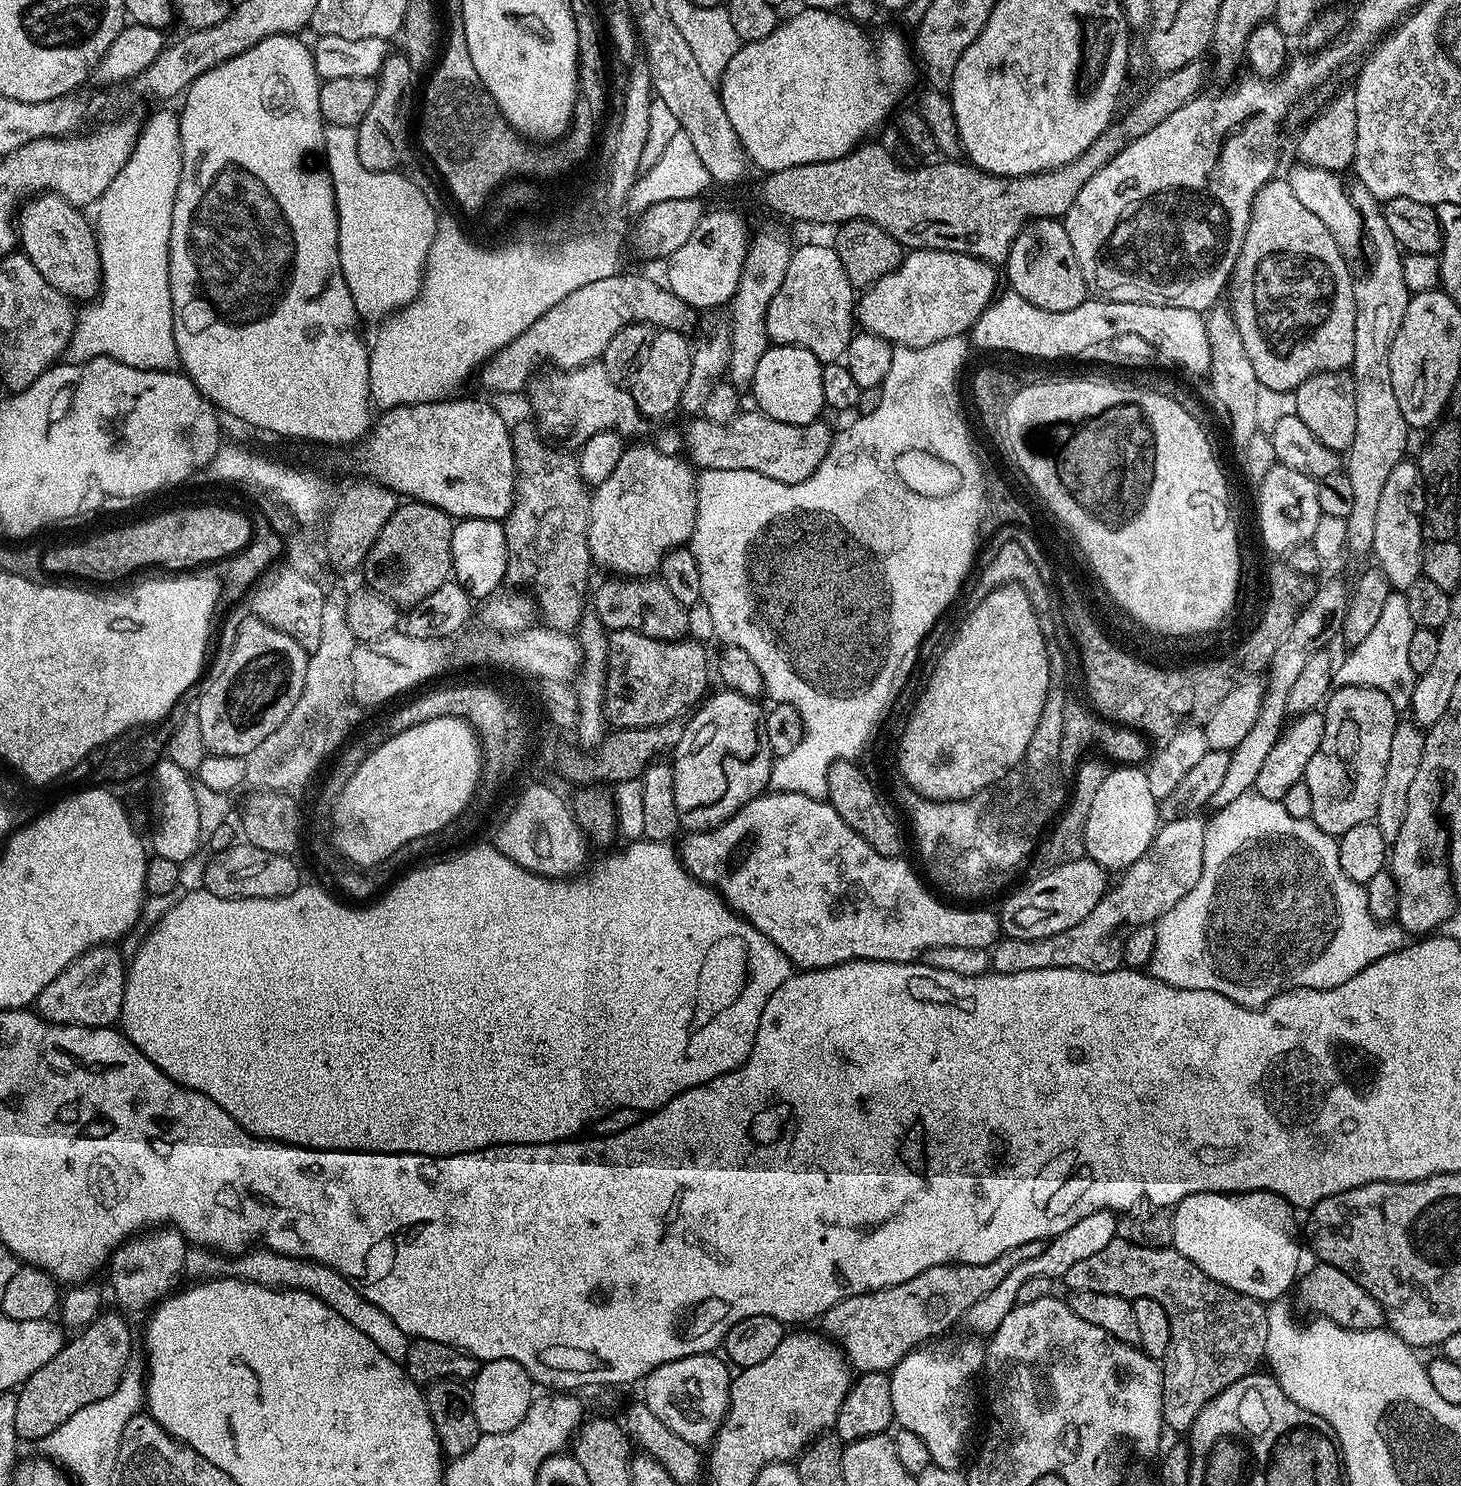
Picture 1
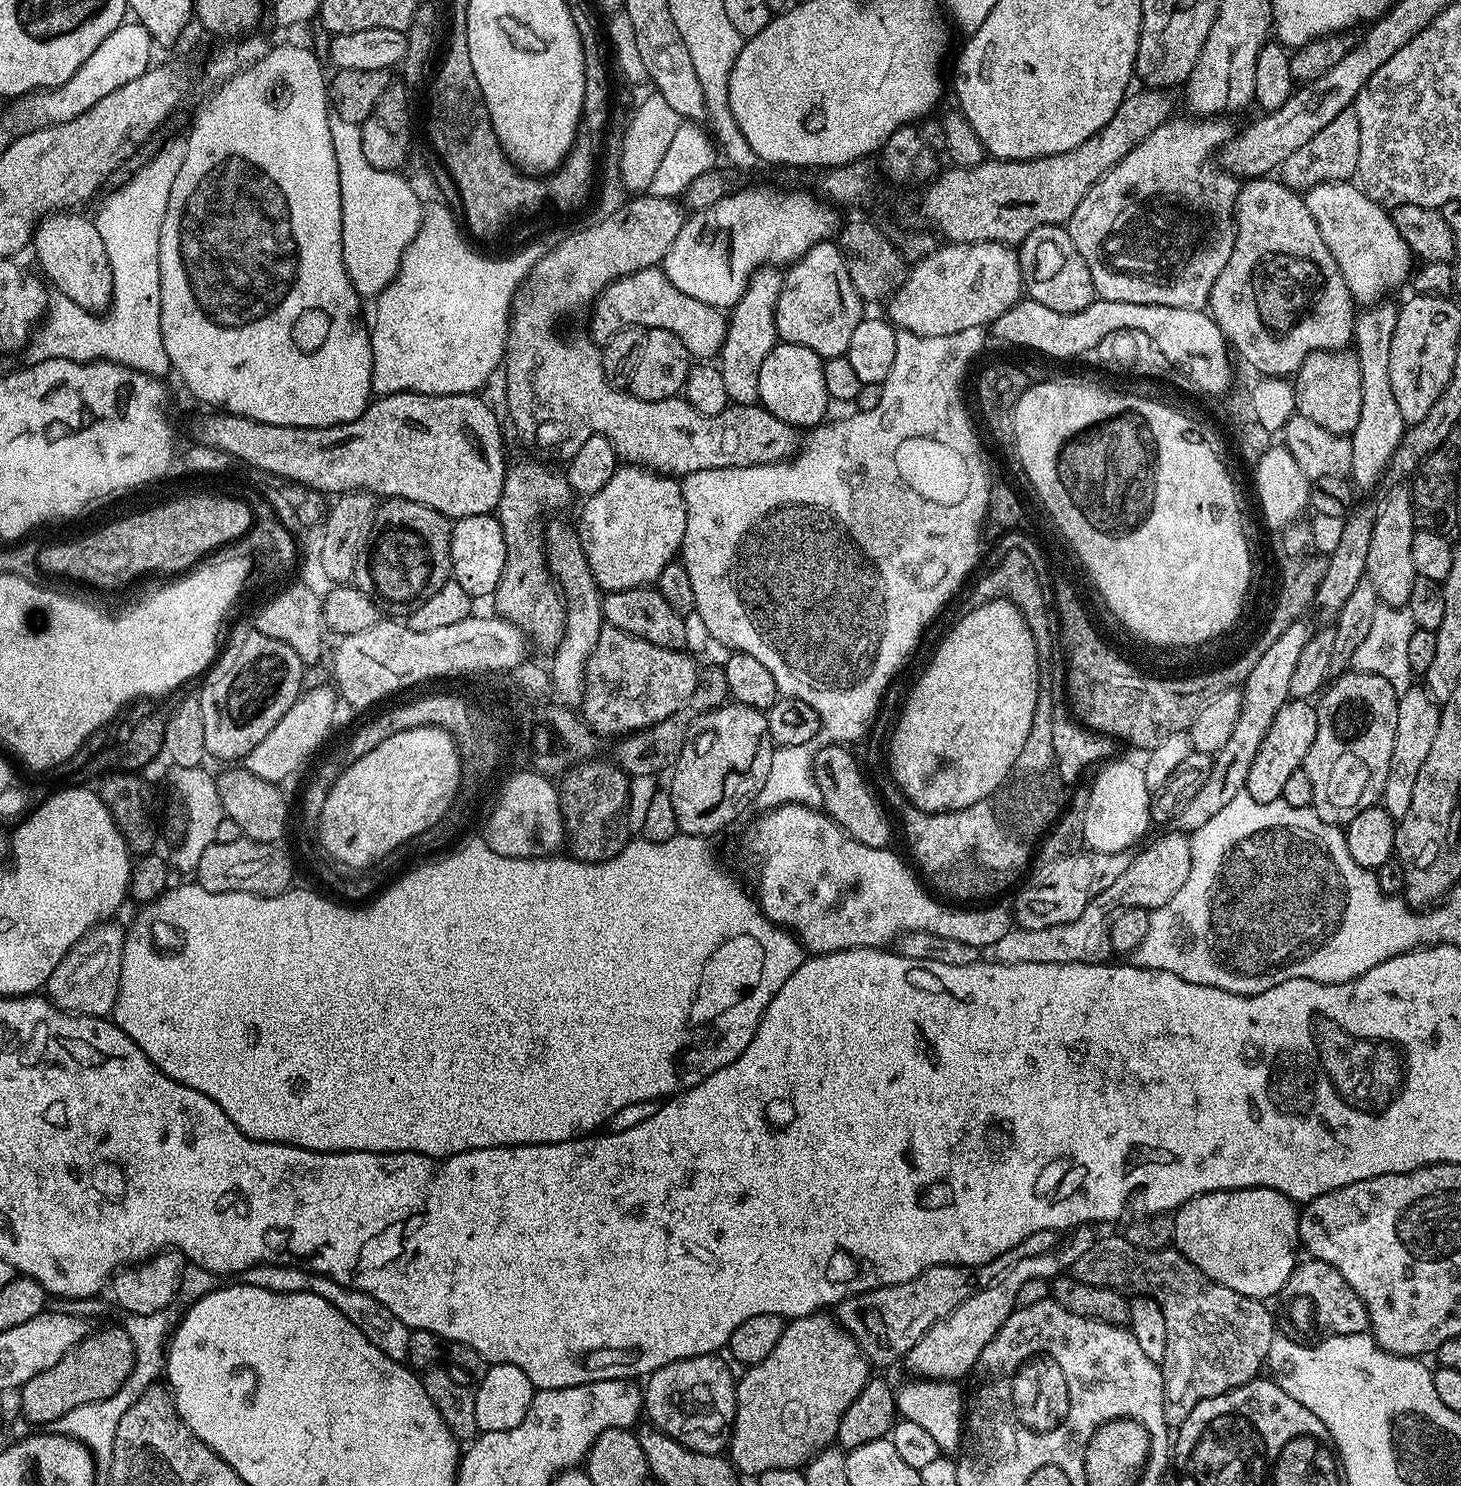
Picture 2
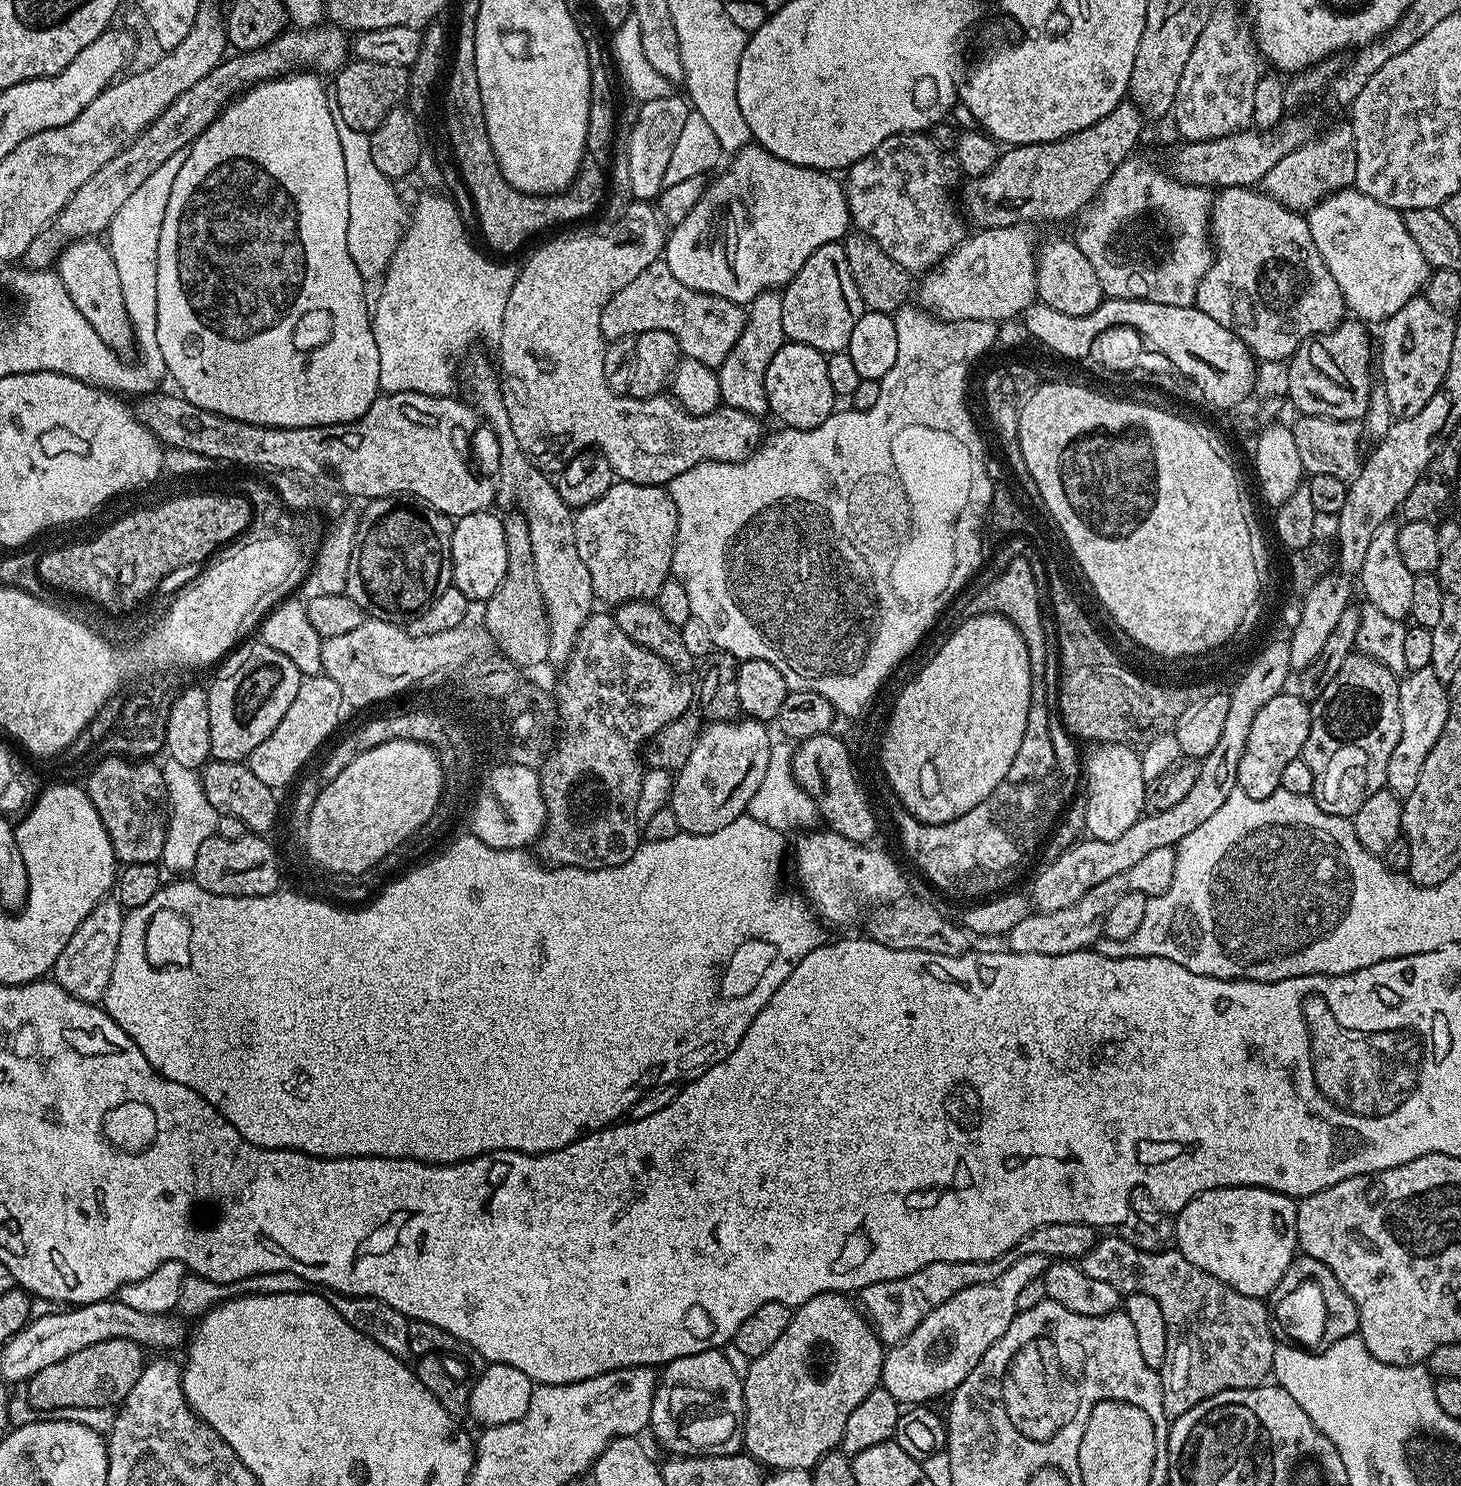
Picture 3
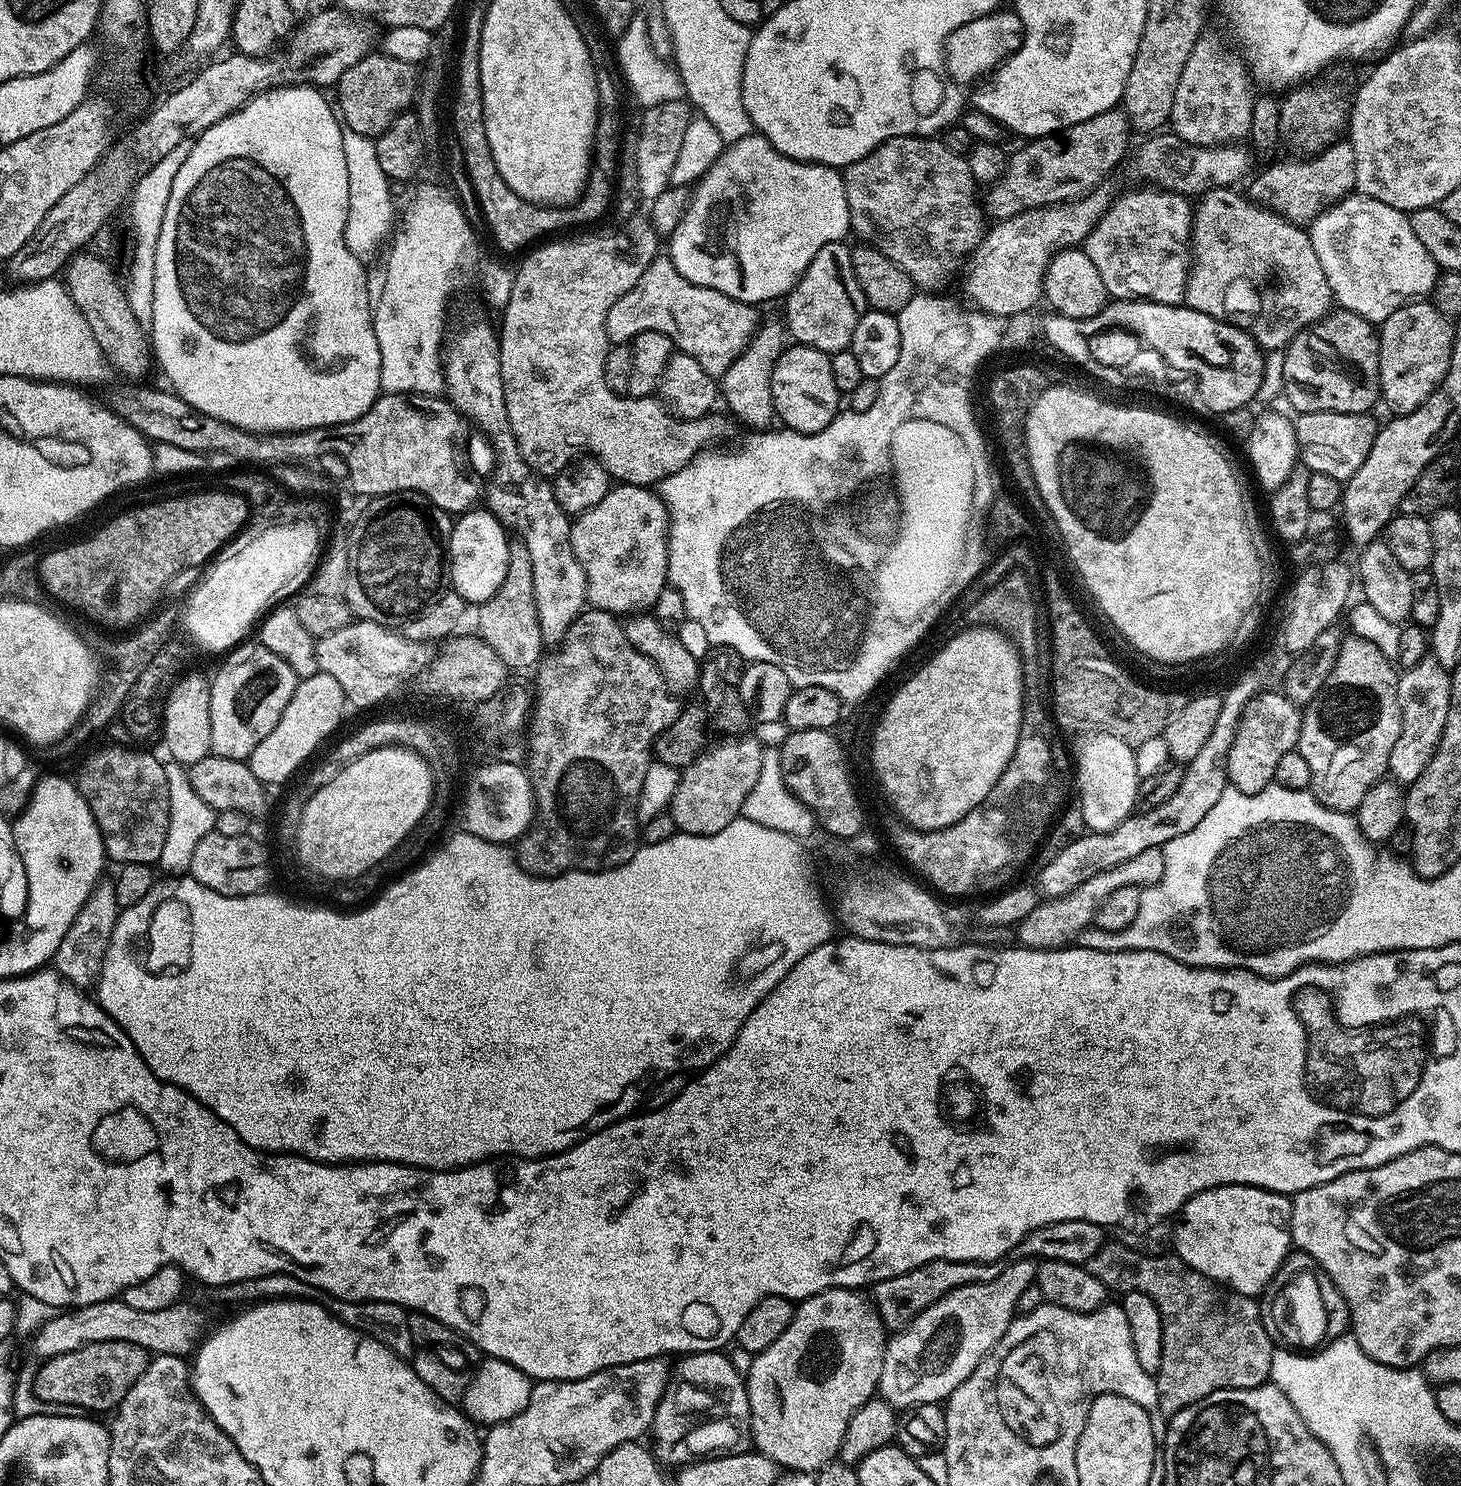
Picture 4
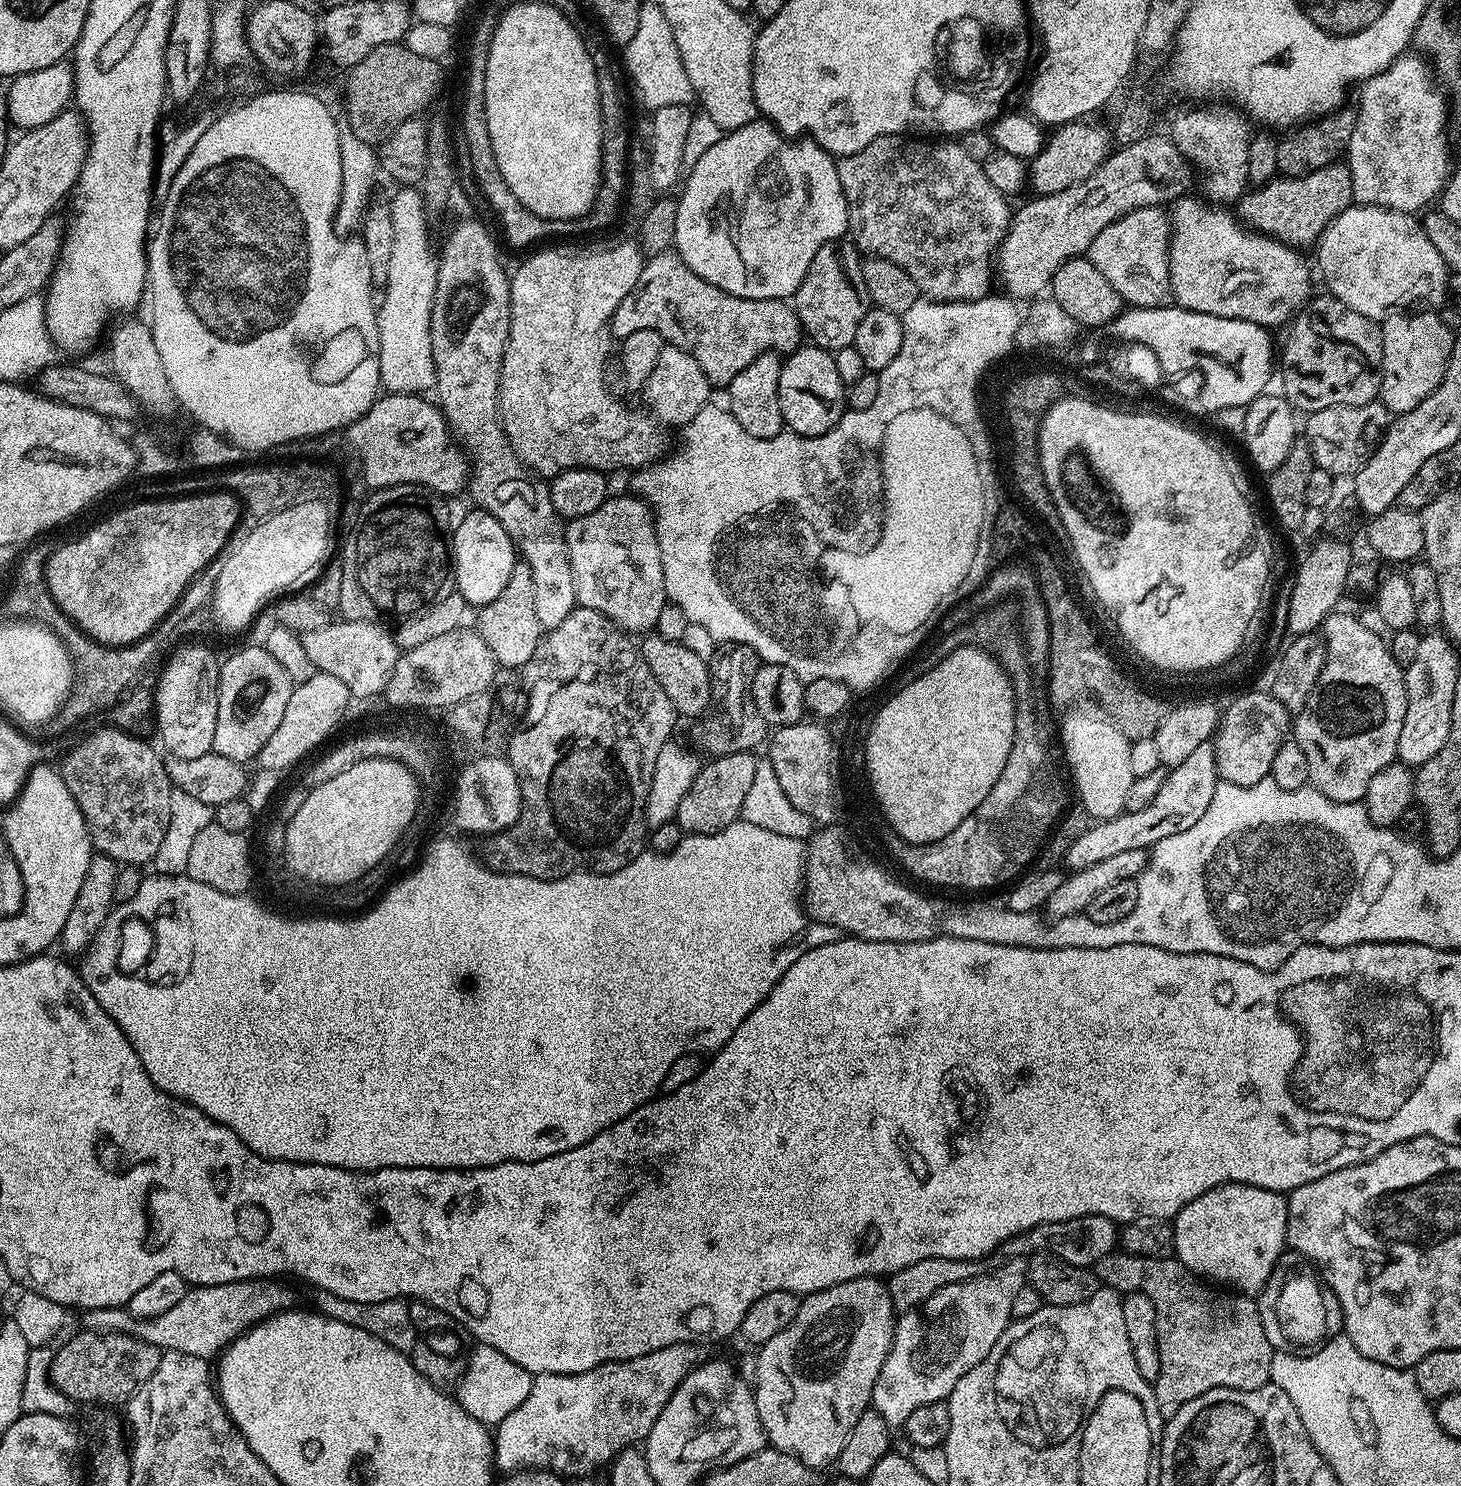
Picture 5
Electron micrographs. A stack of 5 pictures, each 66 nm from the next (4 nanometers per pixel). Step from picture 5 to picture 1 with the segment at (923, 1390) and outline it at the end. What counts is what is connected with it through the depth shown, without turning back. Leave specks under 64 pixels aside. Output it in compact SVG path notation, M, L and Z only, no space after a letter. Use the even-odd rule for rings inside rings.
M1109 1210L1095 1211L1094 1214L1088 1214L1086 1218L1082 1218L1082 1222L1070 1226L1070 1230L1053 1236L1045 1243L1042 1254L1038 1254L1038 1258L1030 1258L1014 1266L1014 1270L1010 1270L1010 1274L1006 1274L1006 1278L1002 1278L1002 1282L998 1282L998 1286L994 1286L994 1290L986 1294L986 1298L978 1298L978 1302L974 1302L974 1306L970 1306L970 1310L964 1315L963 1323L969 1324L976 1332L985 1332L985 1334L996 1332L1002 1318L1006 1318L1006 1314L1010 1314L1010 1310L1016 1307L1018 1286L1022 1286L1022 1282L1039 1276L1063 1278L1066 1270L1070 1270L1070 1266L1075 1266L1085 1258L1090 1258L1117 1237L1117 1219L1117 1215Z

